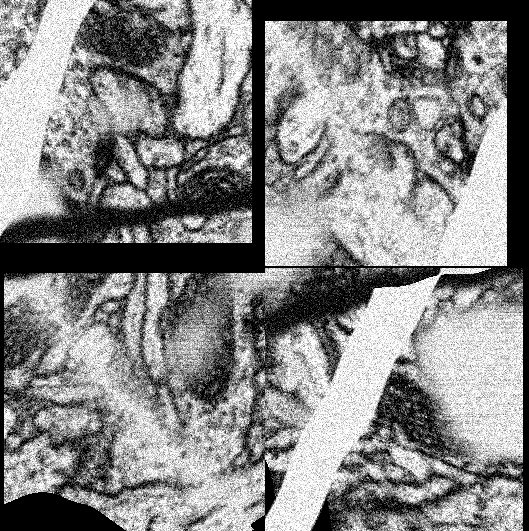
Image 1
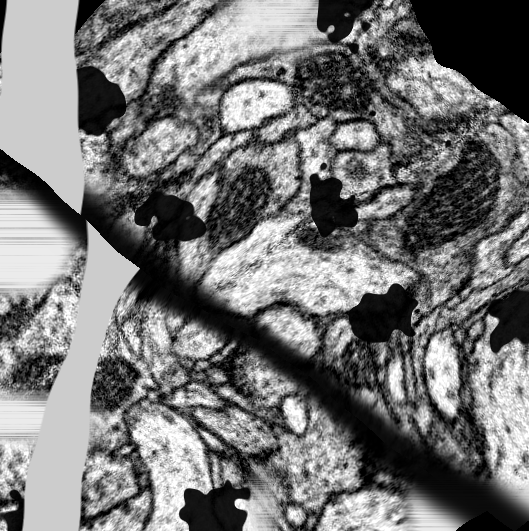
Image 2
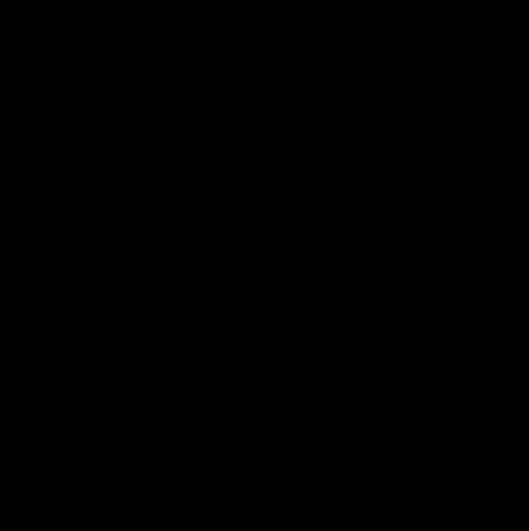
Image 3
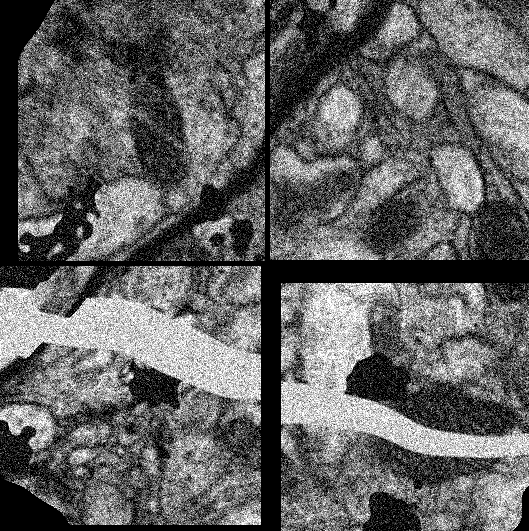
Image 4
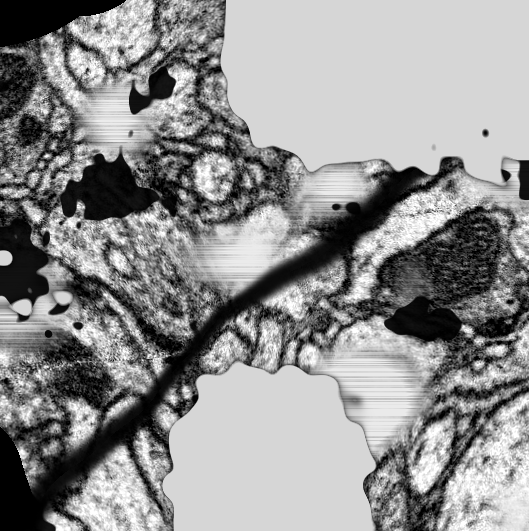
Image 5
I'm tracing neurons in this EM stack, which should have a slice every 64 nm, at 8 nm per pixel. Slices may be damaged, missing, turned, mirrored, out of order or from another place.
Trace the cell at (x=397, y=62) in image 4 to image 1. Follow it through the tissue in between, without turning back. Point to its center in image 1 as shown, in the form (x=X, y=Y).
(x=67, y=422)

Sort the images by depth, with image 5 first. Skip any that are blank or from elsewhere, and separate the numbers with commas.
5, 4, 2, 1

